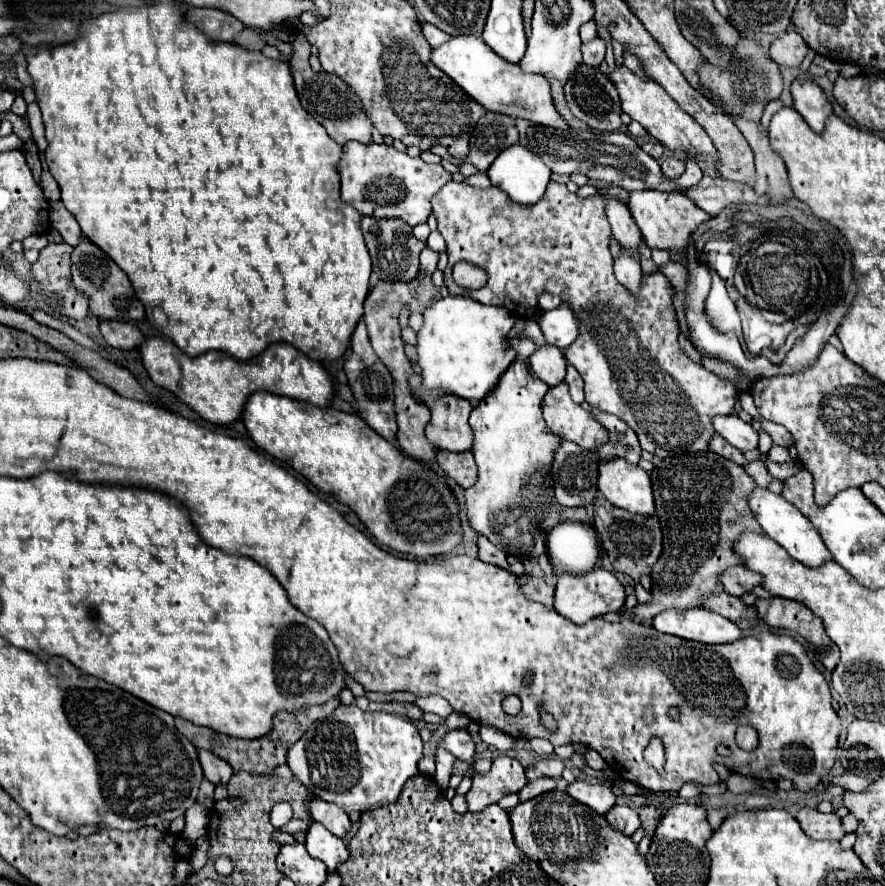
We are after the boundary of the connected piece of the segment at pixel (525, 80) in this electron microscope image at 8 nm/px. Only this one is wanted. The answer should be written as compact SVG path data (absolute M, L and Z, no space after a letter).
M472 35L452 37L448 43L432 49L432 63L488 111L570 131L568 123L554 107L548 79L538 73L524 73L518 65L496 55L482 39L476 39Z

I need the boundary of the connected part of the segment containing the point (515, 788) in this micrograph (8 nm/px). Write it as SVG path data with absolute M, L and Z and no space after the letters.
M508 755L496 757L492 761L492 769L486 775L474 773L472 787L466 793L468 811L478 813L492 803L498 803L508 793L518 793L526 785L524 767L518 759Z

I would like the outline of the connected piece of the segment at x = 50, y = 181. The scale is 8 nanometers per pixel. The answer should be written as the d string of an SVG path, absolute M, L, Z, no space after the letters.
M48 170L42 171L40 186L47 200L49 200L50 202L60 200L59 186Z

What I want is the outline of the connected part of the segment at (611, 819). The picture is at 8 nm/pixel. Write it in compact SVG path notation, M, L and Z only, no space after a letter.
M616 805L608 811L606 821L610 827L614 827L616 831L620 831L622 835L634 835L634 831L640 827L640 819L638 813L626 805Z

